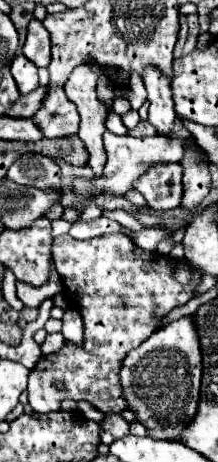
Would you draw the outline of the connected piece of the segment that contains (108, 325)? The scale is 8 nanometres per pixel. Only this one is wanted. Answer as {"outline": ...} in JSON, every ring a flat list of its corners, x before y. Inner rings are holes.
{"outline":[[103,234,91,240,81,240,73,244,73,238,59,236,53,242,53,260,57,264,57,272,61,274,63,280,63,294,69,298,71,306,75,306,83,318,83,344,75,346,71,342,65,342,61,350,55,354,43,356,37,366,29,374,29,406,37,414,49,414,49,412,61,412,61,402,63,400,75,400,75,402,89,402,93,408,97,408,103,414,121,414,127,410,123,390,121,390,121,380,119,380,119,370,121,362,129,354,129,350,141,346,149,334,155,330,163,328,163,318,177,306,187,304,191,298,195,298,197,286,201,284,201,270,193,268,189,264,193,276,189,284,179,284,173,280,173,272,177,270,179,262,171,256,163,256,159,252,147,252,135,246,127,236,123,234],[55,382,63,382,65,388,57,390]]}

